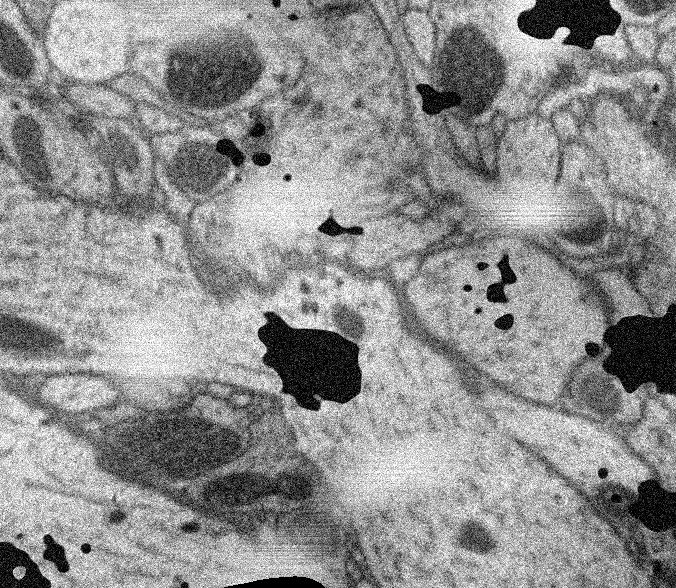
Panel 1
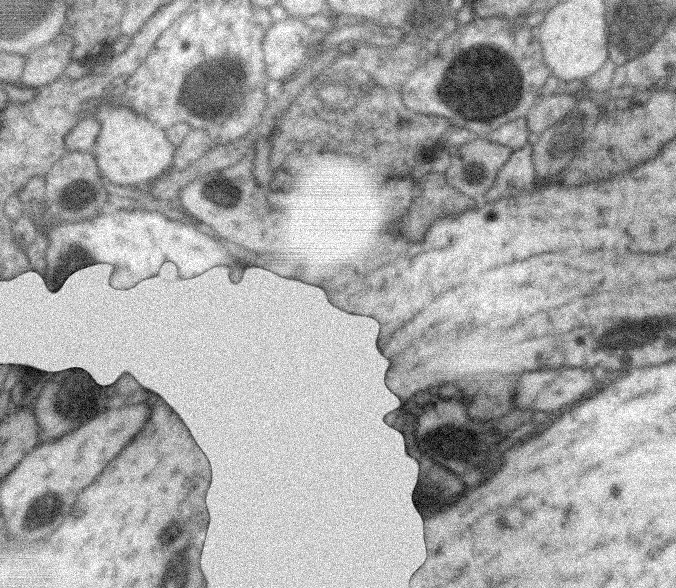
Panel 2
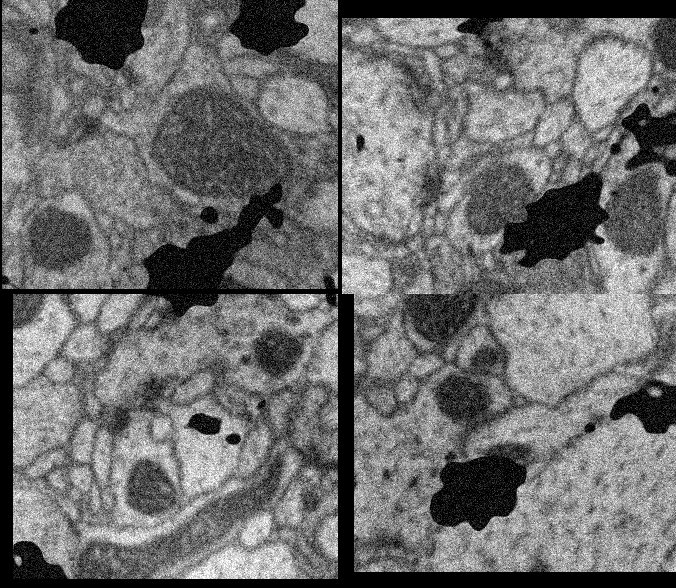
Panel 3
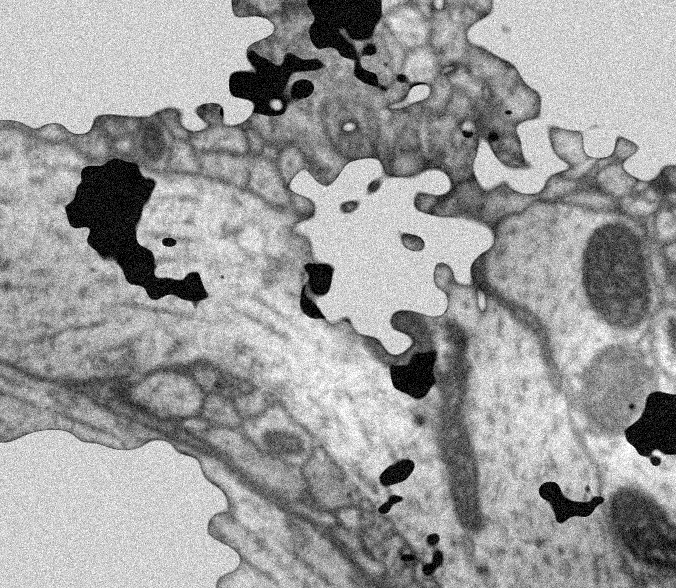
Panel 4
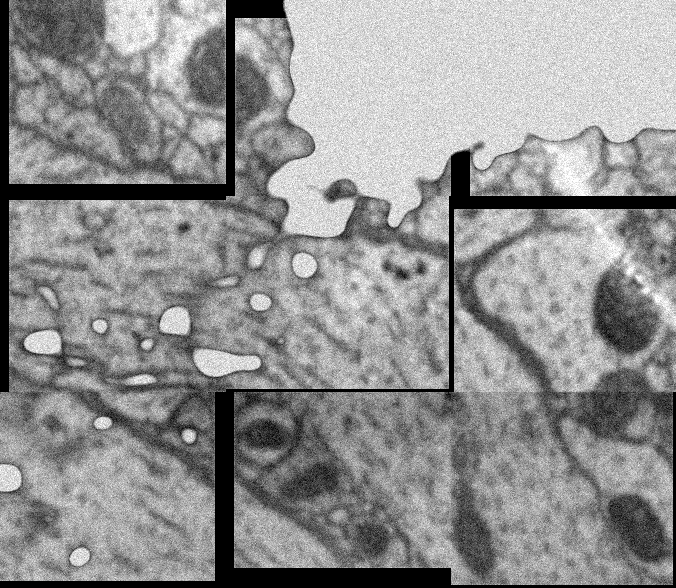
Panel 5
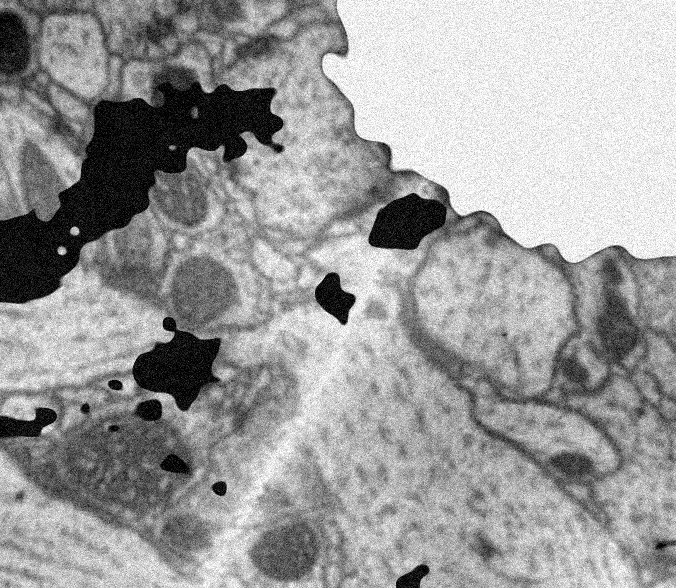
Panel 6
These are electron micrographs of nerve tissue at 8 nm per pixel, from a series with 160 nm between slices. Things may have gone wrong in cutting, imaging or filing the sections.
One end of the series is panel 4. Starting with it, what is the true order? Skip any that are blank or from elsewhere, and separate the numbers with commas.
4, 5, 2, 1, 6, 3

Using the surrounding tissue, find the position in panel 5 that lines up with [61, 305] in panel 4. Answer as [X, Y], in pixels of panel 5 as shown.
[90, 308]

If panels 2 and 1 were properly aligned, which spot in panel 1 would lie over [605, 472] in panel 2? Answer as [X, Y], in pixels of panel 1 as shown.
[37, 477]

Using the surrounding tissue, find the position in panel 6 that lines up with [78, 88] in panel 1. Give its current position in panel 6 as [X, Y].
[77, 96]

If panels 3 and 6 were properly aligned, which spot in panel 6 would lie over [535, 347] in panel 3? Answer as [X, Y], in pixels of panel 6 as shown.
[506, 341]

